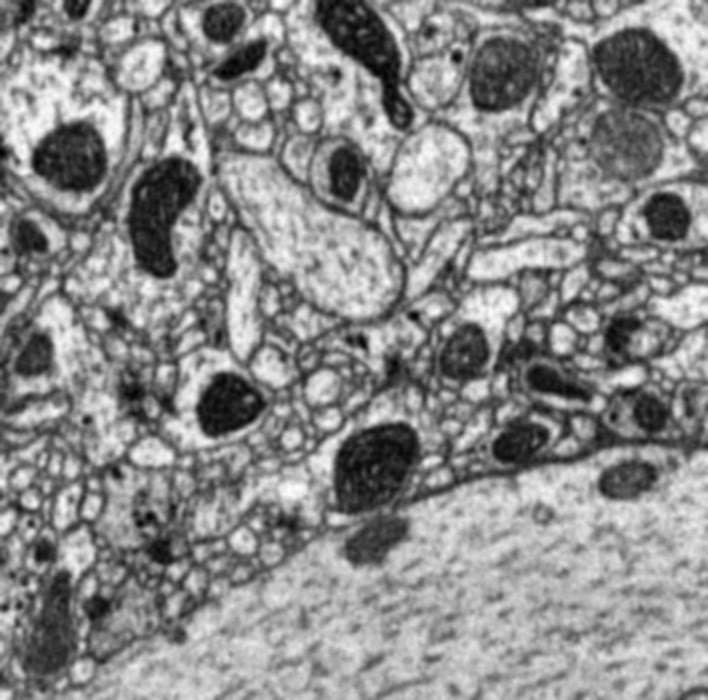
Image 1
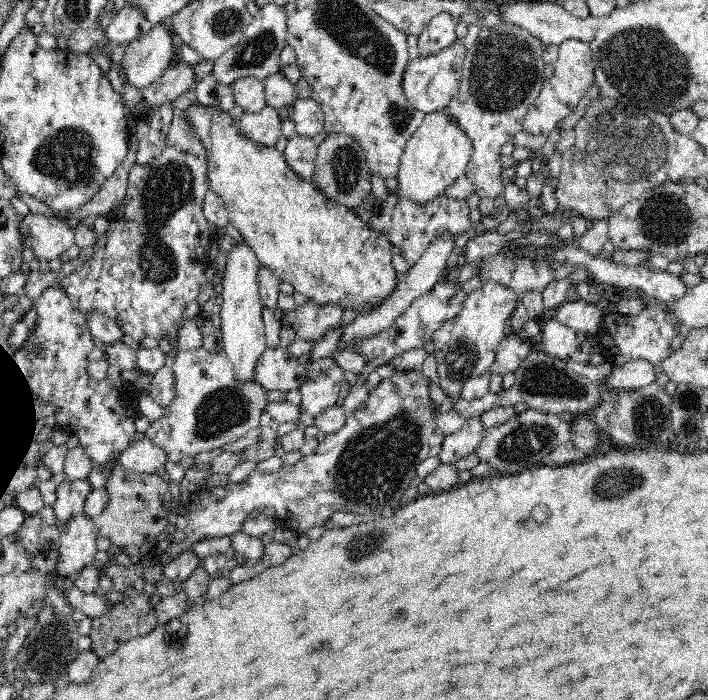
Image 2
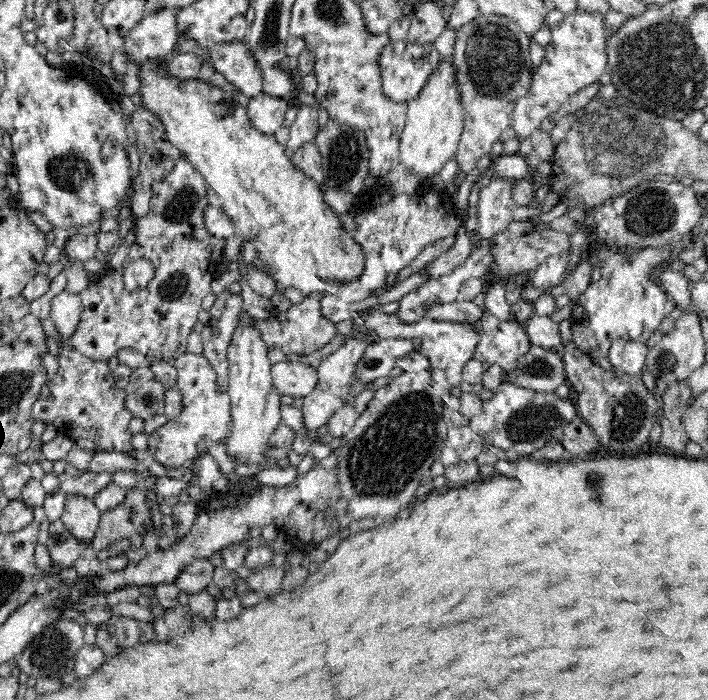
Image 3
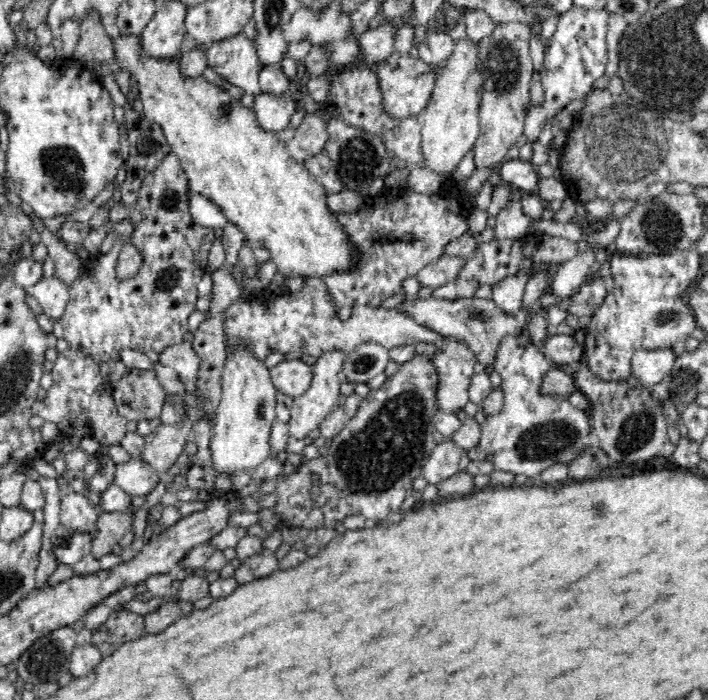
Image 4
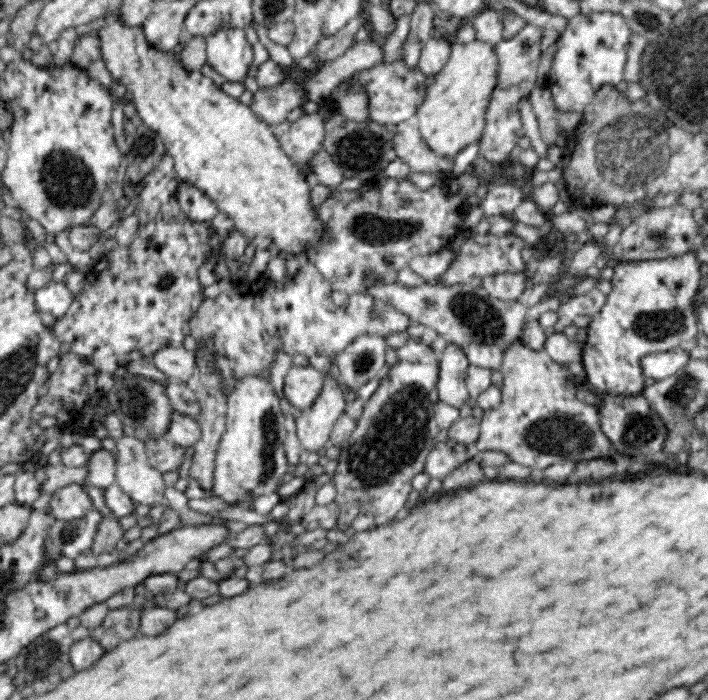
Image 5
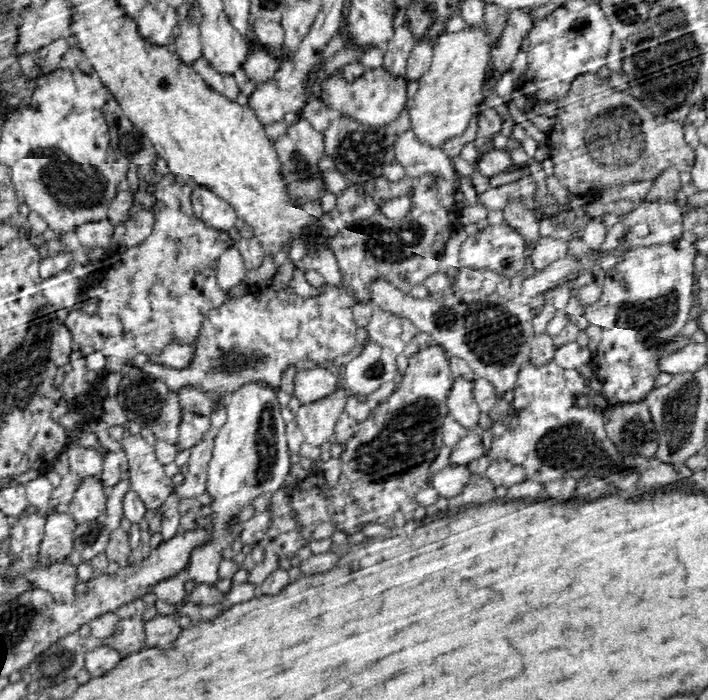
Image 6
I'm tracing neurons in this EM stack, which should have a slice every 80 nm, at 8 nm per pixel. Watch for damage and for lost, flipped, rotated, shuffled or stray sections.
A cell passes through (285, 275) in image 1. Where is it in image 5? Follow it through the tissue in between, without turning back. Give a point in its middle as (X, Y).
(217, 144)

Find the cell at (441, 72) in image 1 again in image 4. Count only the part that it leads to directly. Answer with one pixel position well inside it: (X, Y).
(408, 83)

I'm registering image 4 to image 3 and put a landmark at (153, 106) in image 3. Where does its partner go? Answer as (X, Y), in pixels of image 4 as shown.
(158, 109)

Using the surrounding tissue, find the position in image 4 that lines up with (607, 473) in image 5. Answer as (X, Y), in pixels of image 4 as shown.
(597, 478)

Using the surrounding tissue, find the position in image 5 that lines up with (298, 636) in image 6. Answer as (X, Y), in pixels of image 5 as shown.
(295, 626)

